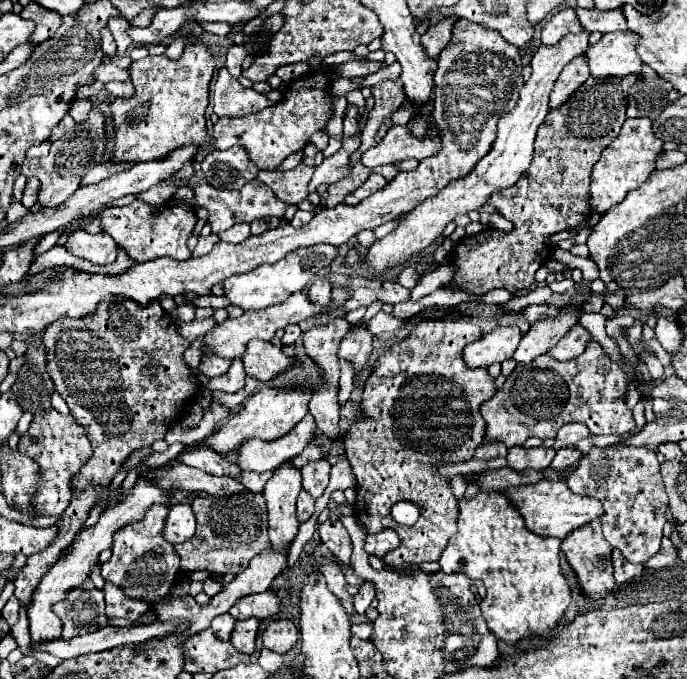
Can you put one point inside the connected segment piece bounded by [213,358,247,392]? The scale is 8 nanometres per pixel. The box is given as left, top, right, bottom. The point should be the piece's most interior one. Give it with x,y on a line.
234,380

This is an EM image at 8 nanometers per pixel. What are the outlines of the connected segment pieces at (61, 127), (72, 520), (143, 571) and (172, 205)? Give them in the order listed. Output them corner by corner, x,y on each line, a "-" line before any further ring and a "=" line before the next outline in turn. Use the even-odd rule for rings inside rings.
67,114
61,122
52,130
51,136
49,137
49,141
52,143
59,138
62,138
65,134
69,132
73,132
75,129
76,122
73,118
=
109,296
93,314
53,322
47,328
43,342
55,388
67,402
77,424
87,430
93,456
75,474
73,500
55,524
59,534
45,550
27,556
25,566
15,578
15,596
25,606
29,606
29,596
33,594
33,588
37,588
45,568
57,560
61,548
65,548
65,544
69,544
69,540
73,540
73,536
83,528
97,496
107,492
113,476
121,468
121,462
133,450
161,440
169,426
179,420
179,416
173,414
179,414
185,408
187,398
197,392
195,384
189,380
189,366
183,360
183,352
189,348
189,342
181,338
177,324
169,314
165,316
165,310
157,300
149,306
139,306
129,298
-
151,358
161,360
161,376
155,376
155,382
137,384
137,380
141,380
141,364
=
149,508
139,524
127,524
121,532
113,536
111,560
101,564
101,576
105,582
119,586
123,594
133,600
145,600
149,606
155,606
161,596
167,596
167,592
171,592
179,572
179,560
173,544
169,544
161,536
161,526
167,512
169,508
=
133,200
123,208
105,208
101,214
101,226
137,262
149,262
161,256
167,256
173,260
187,260
191,254
187,250
187,238
193,232
197,222
197,216
193,214
193,210
189,210
187,206
175,200
169,200
165,204
165,210
159,214
159,218
151,218
151,210
153,206
143,204
139,200

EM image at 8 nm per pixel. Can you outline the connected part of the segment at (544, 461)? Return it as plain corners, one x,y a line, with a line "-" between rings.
513,446
513,448
509,448
509,454
507,454
507,466
513,470
525,470
525,468
545,470
551,464
553,456
555,456
553,448

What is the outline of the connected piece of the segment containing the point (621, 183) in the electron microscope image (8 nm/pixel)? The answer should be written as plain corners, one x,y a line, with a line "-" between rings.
627,118
619,136
605,148
601,158
591,170
591,208
595,214
603,214
617,206
627,192
639,188
655,170
655,158
663,152
663,140
653,134
653,120

